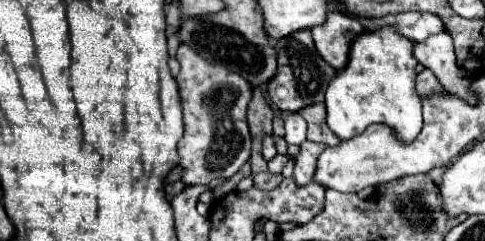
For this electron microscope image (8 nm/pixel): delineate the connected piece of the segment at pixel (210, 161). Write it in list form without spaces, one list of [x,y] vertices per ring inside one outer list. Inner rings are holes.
[[[189,45],[177,49],[177,61],[181,65],[177,85],[185,125],[177,145],[177,165],[183,169],[181,181],[185,185],[207,185],[215,179],[233,177],[247,163],[251,151],[247,105],[253,89],[241,75],[221,65],[209,65],[199,53],[189,49]]]

